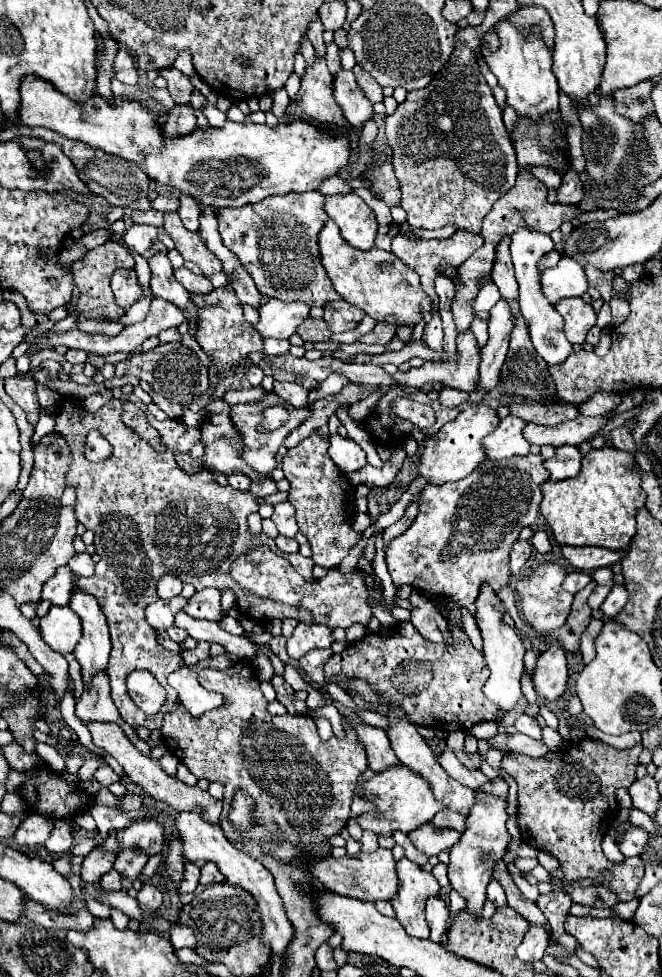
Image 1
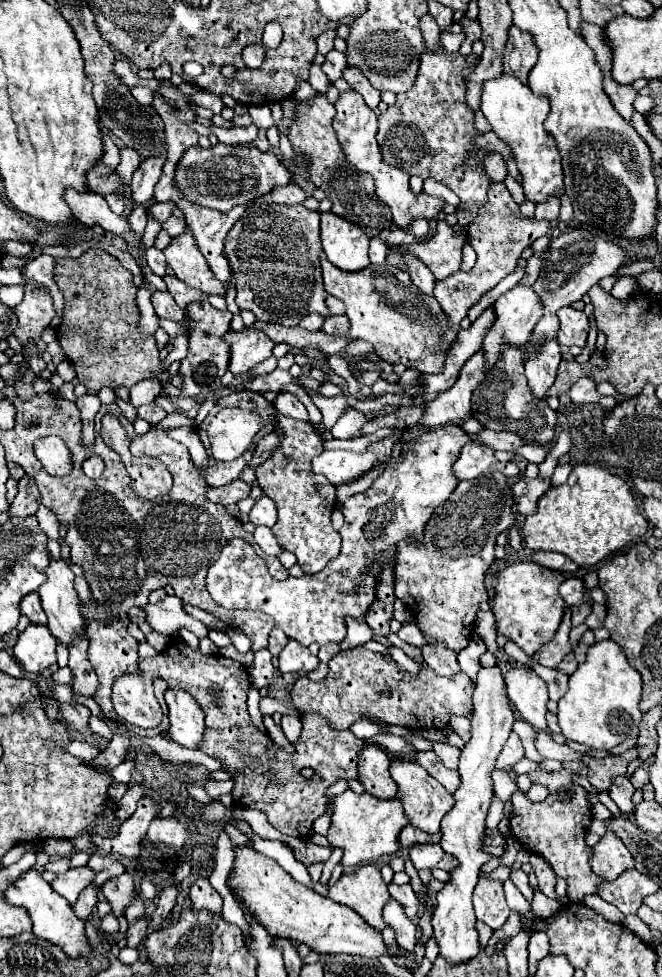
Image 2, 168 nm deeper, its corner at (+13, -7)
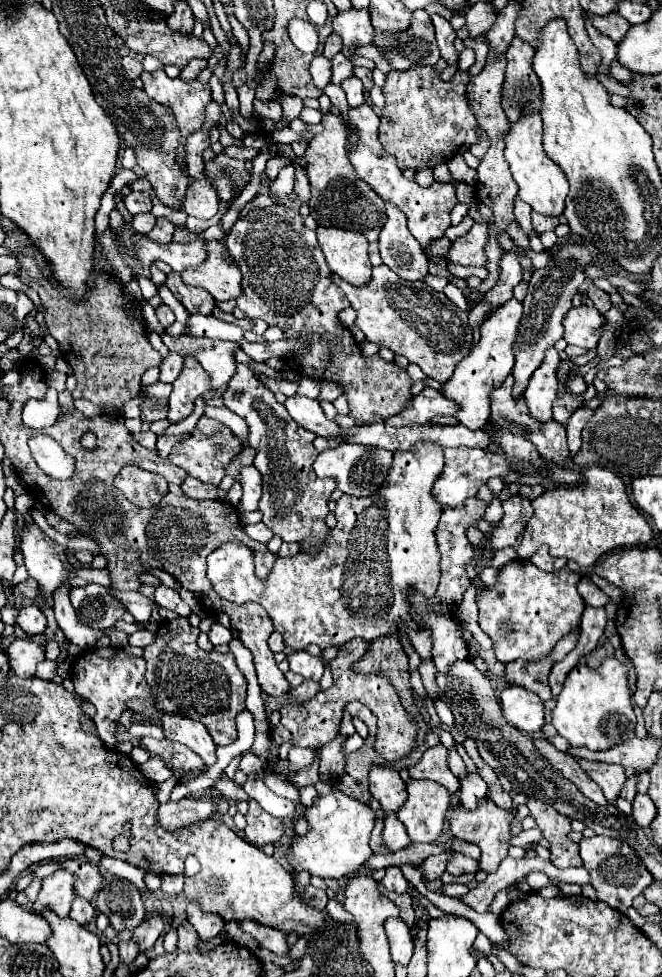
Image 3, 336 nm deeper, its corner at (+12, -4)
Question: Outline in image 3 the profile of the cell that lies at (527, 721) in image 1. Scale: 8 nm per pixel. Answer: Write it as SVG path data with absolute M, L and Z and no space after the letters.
M536 739L534 743L536 743L538 753L542 757L546 757L556 771L560 771L566 779L570 779L588 799L592 799L596 805L606 805L608 803L606 797L602 797L602 789L598 789L598 785L594 781L590 781L590 777L580 769L580 765L574 757L554 749L546 739Z

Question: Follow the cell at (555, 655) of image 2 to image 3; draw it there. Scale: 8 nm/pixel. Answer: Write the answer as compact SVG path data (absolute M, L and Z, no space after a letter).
M550 659L536 663L524 663L524 661L512 661L506 665L506 681L508 685L522 685L524 689L530 689L536 693L542 701L552 699L550 687L548 687L548 673L552 669Z

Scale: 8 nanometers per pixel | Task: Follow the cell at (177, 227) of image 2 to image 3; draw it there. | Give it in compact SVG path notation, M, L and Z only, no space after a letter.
M164 217L156 223L156 227L150 233L146 233L146 237L150 237L150 241L156 243L170 243L172 235L174 235L174 225Z

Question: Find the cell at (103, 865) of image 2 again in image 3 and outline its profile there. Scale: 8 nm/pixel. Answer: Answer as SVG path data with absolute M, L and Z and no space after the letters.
M58 859L58 865L64 871L74 871L74 875L76 875L74 893L78 897L90 901L102 883L102 875L100 875L98 867L94 867L86 861L80 861L80 859L64 859L64 861Z

